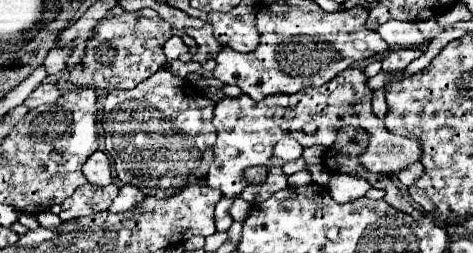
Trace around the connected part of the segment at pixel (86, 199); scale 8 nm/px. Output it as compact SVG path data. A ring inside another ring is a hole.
M84 184L80 186L70 198L66 198L62 202L62 212L58 214L60 220L74 220L74 218L82 218L88 214L96 214L96 212L104 212L110 208L112 200L118 196L120 188L116 184L110 186L94 186L94 184Z

